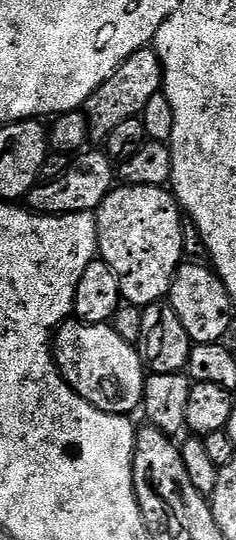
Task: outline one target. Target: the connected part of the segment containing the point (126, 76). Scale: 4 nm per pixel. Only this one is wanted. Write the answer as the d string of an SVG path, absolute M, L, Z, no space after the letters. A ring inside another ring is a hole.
M146 48L135 52L118 68L113 77L109 78L99 87L87 103L87 117L94 139L108 139L109 133L123 120L140 118L141 114L151 104L156 94L162 93L165 85L165 68L161 65L161 58L156 49Z

